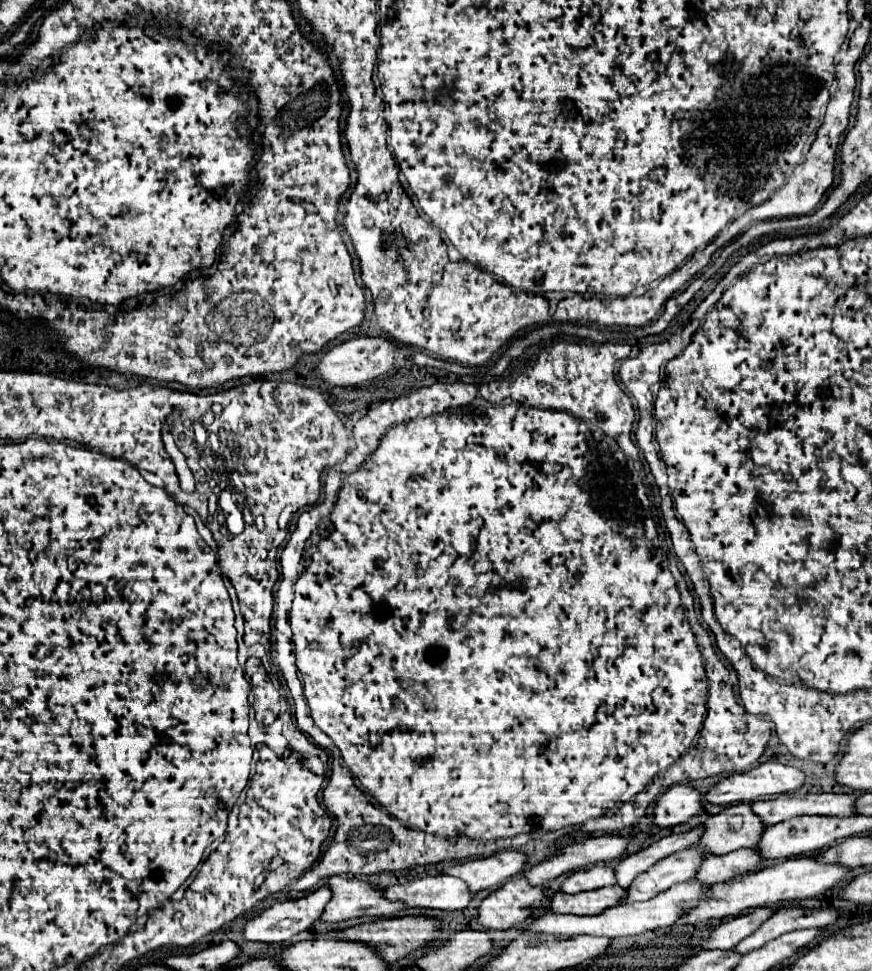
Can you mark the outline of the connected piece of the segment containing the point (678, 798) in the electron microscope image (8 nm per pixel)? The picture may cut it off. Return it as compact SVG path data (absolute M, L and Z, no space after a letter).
M673 785L655 801L653 823L657 827L675 827L689 821L701 809L703 795L689 785Z

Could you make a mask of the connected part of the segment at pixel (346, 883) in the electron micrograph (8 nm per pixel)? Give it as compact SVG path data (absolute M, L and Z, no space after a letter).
M331 877L327 887L333 893L321 915L321 921L327 923L341 923L353 917L395 917L405 909L403 903L387 903L383 889L371 887L357 877Z

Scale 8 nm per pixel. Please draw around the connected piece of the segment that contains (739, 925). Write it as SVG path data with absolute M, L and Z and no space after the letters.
M761 907L751 913L733 917L731 921L715 927L711 935L701 941L701 949L731 949L735 943L739 943L741 939L751 935L755 929L759 929L763 921L767 921L771 915L773 915L773 909Z

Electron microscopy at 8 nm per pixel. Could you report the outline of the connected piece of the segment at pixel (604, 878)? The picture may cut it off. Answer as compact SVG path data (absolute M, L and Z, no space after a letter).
M595 865L589 869L579 869L571 873L563 883L561 891L563 893L581 893L581 891L593 891L601 889L607 885L615 885L615 873L611 865Z

